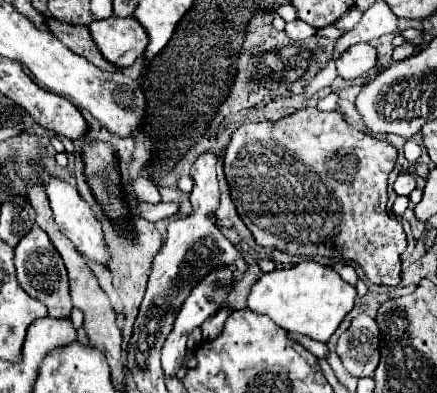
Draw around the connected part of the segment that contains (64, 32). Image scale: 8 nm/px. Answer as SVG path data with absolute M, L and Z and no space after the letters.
M49 19L47 21L51 33L61 41L65 43L65 47L69 47L73 53L85 57L87 61L95 63L99 69L105 69L105 71L121 71L117 69L117 65L109 63L101 51L97 51L97 45L93 43L93 37L89 33L89 27L79 27L79 25L67 25L67 23L59 23L57 19Z

